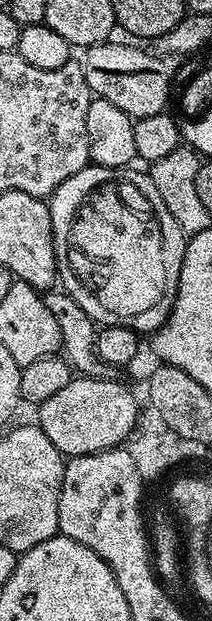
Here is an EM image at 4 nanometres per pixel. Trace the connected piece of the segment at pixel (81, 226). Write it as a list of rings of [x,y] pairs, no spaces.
[[[88,164],[81,172],[77,172],[73,176],[69,176],[69,180],[65,180],[62,189],[66,190],[87,190],[83,194],[83,199],[79,202],[79,207],[75,210],[75,219],[71,222],[71,234],[75,237],[75,247],[71,250],[71,266],[75,269],[75,274],[83,282],[88,282],[95,289],[95,294],[108,306],[111,310],[116,310],[120,314],[120,319],[137,318],[149,310],[159,310],[170,307],[175,301],[175,293],[179,291],[179,277],[181,276],[181,264],[183,257],[187,251],[188,239],[185,237],[182,228],[177,224],[177,220],[173,220],[173,216],[169,216],[169,208],[165,208],[161,195],[158,194],[157,188],[153,188],[153,180],[150,173],[143,174],[136,168],[105,168],[104,166],[96,166]]]

